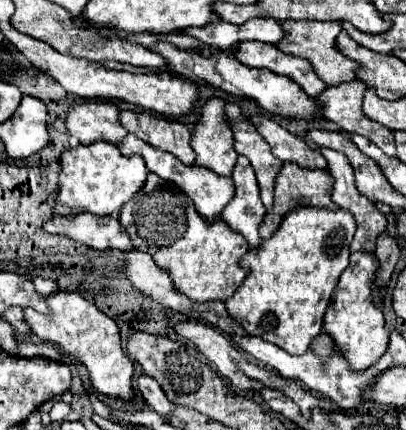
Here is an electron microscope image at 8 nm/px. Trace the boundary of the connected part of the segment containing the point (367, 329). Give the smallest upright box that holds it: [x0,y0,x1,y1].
[324,252,388,372]

